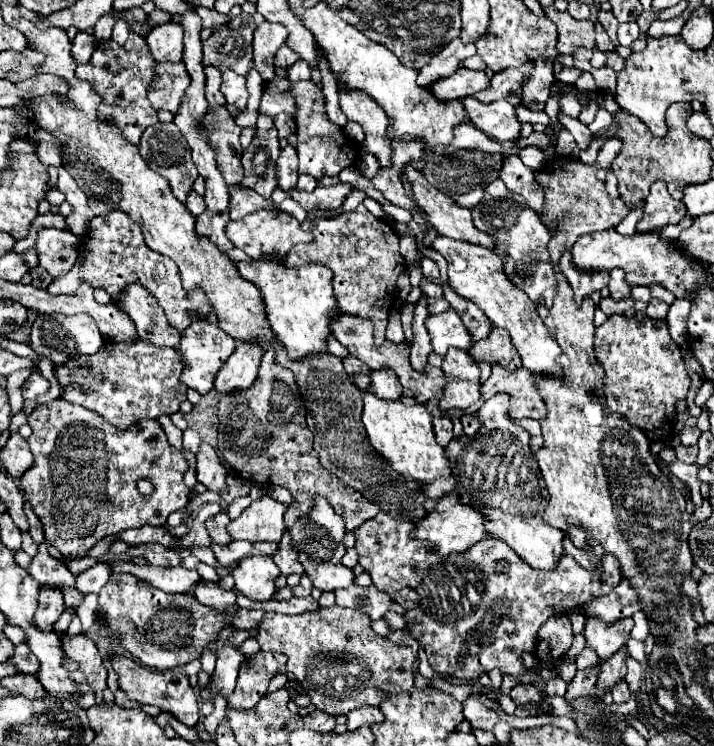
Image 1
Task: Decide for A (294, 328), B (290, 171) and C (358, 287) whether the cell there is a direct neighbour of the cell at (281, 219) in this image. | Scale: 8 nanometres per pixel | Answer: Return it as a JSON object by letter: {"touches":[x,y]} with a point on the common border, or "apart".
{"A":{"touches":[265,259]},"B":"apart","C":{"touches":[303,242]}}

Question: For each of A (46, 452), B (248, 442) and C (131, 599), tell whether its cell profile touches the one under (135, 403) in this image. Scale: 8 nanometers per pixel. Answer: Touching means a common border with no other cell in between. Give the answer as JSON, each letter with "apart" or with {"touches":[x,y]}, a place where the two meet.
{"A":{"touches":[128,425]},"B":"apart","C":"apart"}

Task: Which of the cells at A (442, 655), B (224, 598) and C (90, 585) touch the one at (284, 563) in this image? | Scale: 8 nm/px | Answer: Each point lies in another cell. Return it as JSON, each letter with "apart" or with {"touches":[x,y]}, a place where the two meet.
{"A":"apart","B":"apart","C":"apart"}

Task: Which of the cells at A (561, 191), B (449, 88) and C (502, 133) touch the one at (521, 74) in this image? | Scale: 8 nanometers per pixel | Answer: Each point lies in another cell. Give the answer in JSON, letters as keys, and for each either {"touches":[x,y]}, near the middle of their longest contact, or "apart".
{"A":"apart","B":{"touches":[484,89]},"C":{"touches":[494,101]}}

